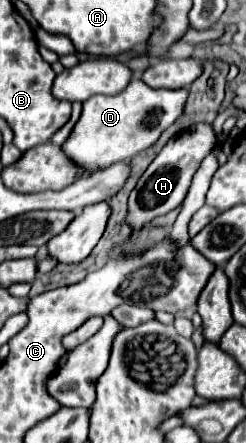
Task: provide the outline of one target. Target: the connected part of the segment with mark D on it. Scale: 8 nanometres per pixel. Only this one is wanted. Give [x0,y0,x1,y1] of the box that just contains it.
[61,78,187,174]

